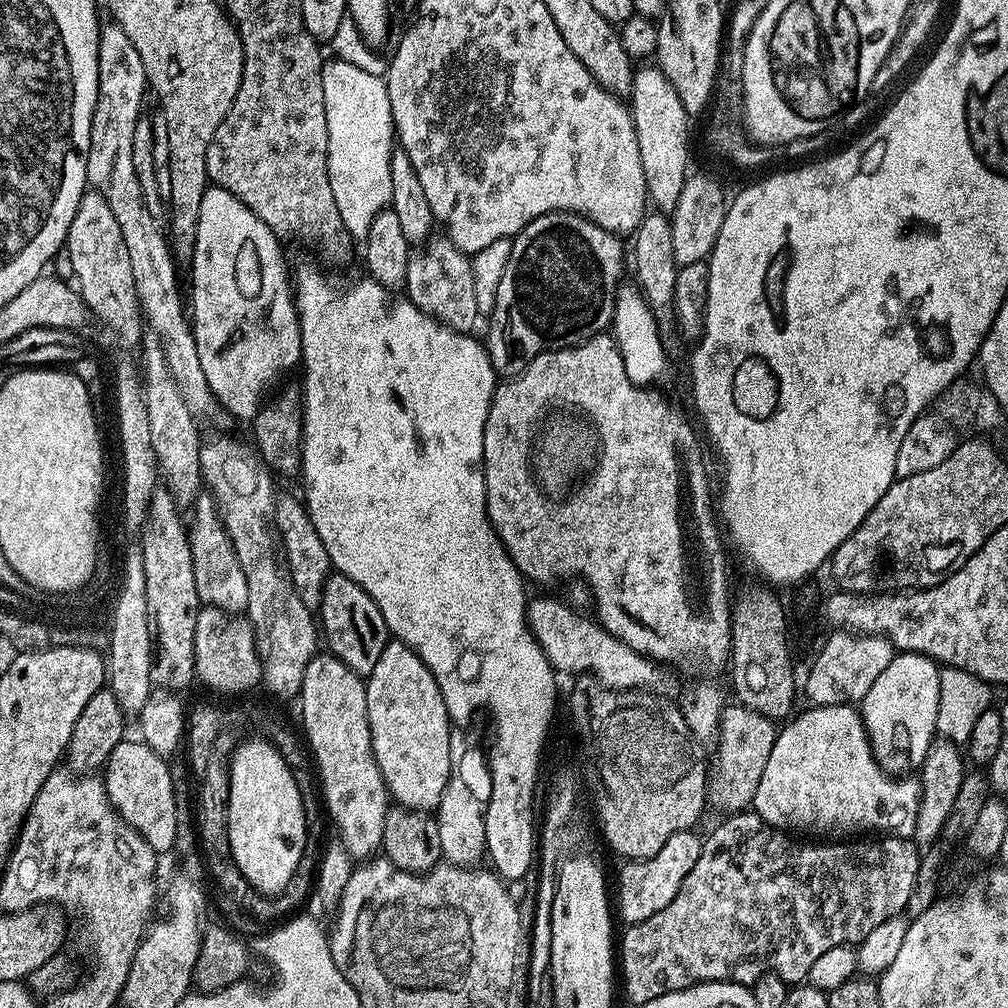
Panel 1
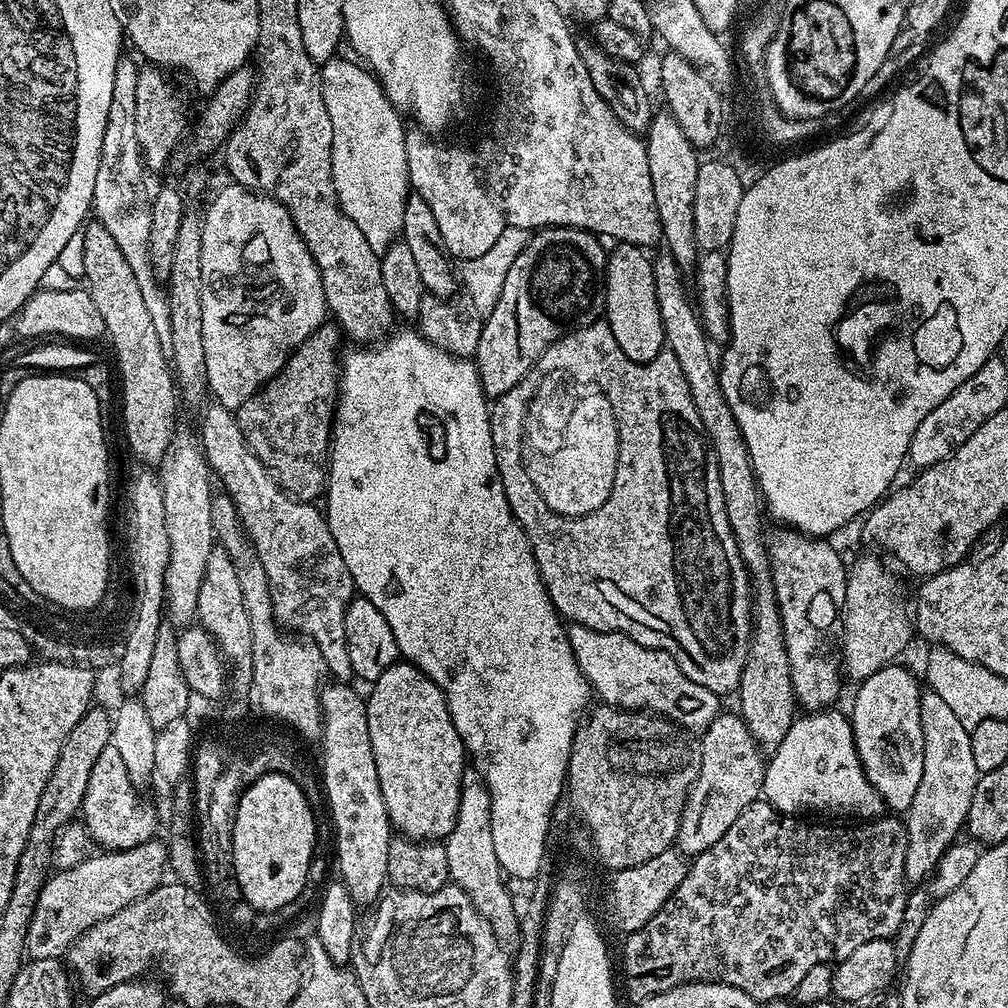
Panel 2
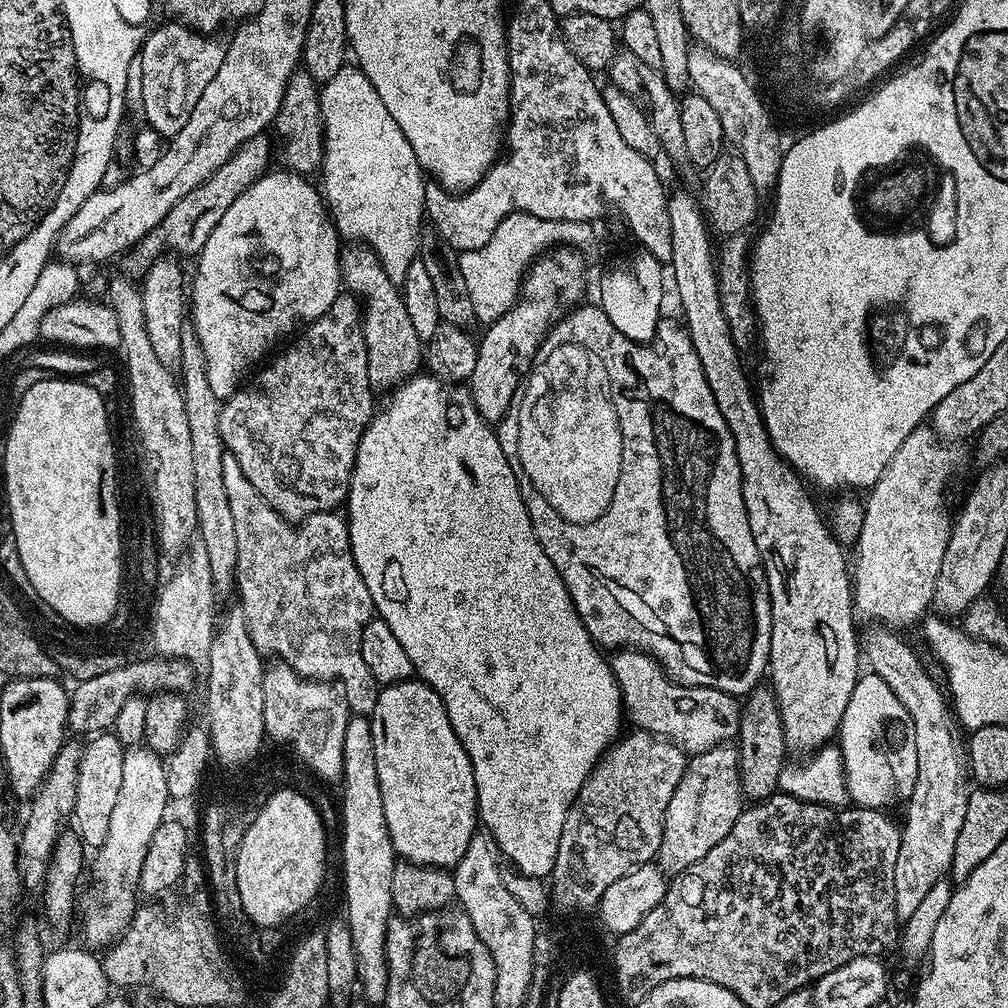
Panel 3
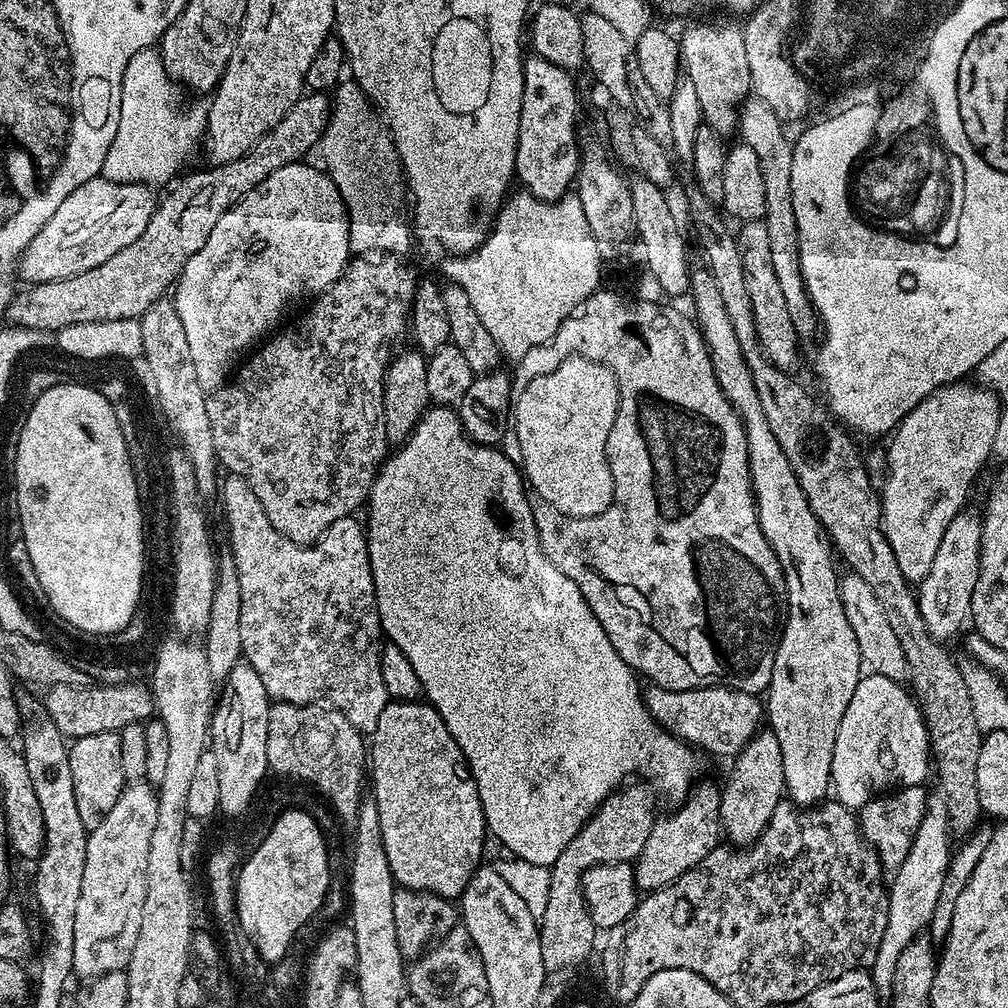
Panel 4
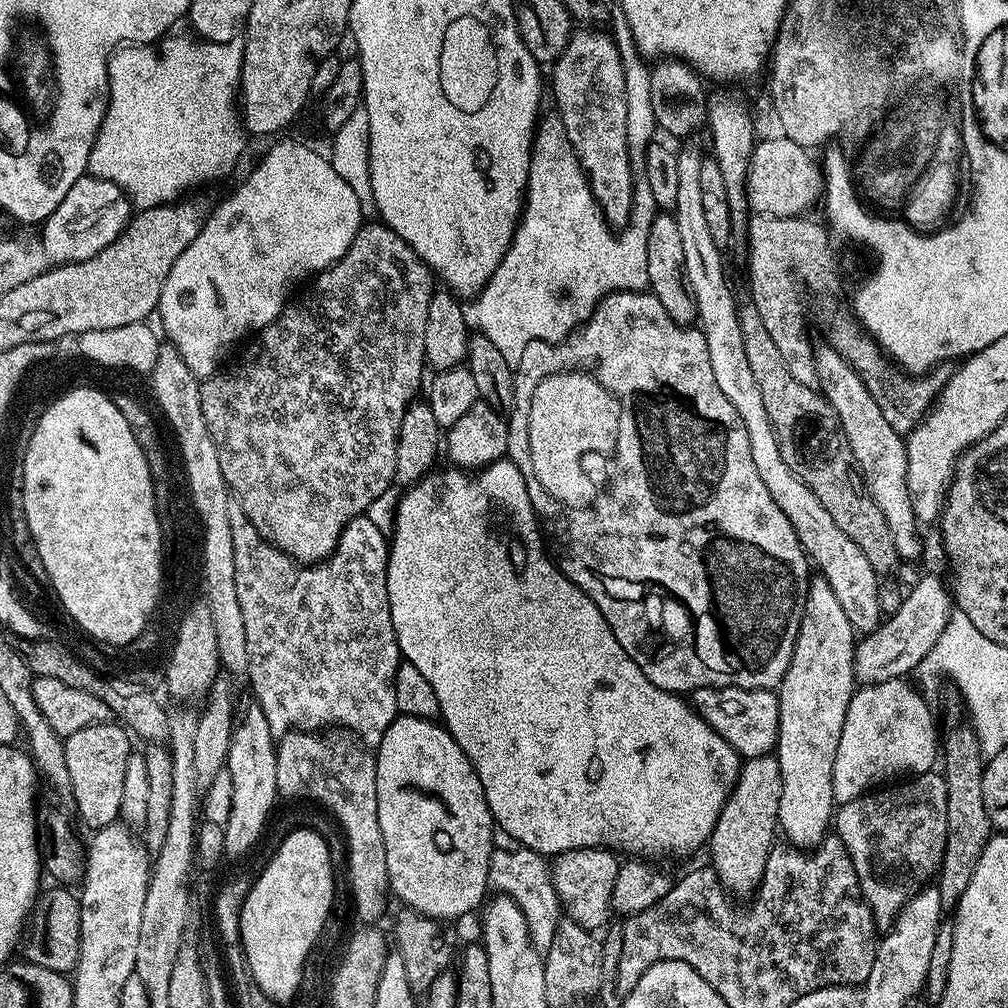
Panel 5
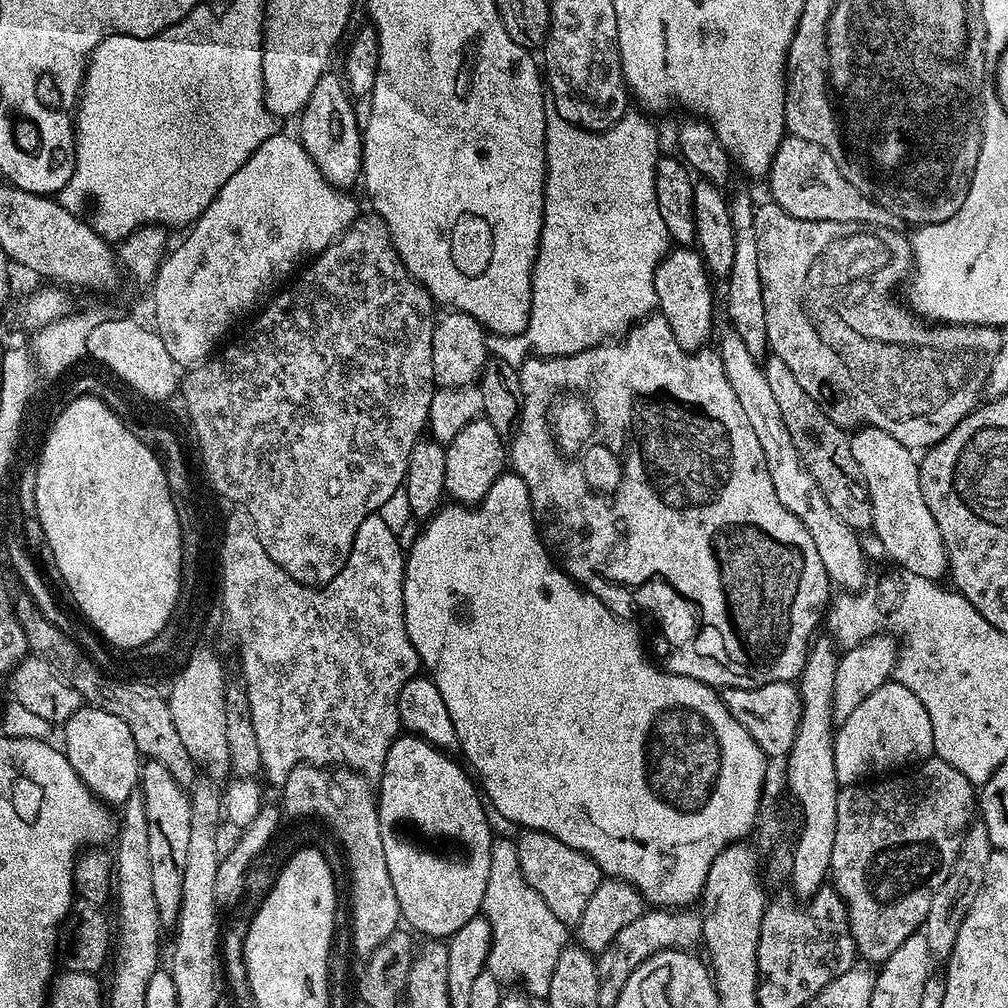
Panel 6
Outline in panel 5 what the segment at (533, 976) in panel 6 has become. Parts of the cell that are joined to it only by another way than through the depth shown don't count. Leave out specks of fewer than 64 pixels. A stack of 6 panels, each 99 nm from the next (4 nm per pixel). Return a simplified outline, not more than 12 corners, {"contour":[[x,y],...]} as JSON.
{"contour":[[493,849],[489,885],[522,910],[543,954],[562,909],[540,853]]}

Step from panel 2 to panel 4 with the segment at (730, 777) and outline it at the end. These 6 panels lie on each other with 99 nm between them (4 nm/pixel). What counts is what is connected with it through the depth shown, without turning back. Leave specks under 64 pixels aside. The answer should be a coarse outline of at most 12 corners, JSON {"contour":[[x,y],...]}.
{"contour":[[693,783],[634,861],[657,892],[722,840],[719,783]]}

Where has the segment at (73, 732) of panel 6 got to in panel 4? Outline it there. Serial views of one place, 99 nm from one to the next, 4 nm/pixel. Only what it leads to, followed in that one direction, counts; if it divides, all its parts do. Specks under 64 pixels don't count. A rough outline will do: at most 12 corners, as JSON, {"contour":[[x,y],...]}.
{"contour":[[120,733],[72,740],[74,802],[91,830],[126,785]]}

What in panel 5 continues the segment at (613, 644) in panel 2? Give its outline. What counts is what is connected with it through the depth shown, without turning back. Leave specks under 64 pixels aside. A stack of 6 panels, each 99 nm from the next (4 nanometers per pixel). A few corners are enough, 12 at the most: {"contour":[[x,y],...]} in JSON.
{"contour":[[697,688],[690,703],[742,758],[769,755],[778,695]]}

